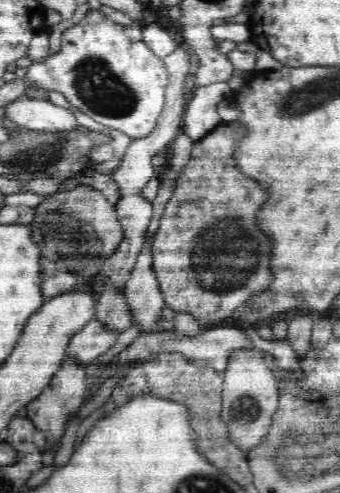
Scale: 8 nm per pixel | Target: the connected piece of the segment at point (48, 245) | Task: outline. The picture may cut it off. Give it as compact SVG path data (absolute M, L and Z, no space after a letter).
M89 185L57 191L36 207L36 215L29 226L35 244L41 249L44 261L53 262L60 270L76 274L81 280L92 281L102 270L111 253L123 241L123 228L113 206L103 192Z

